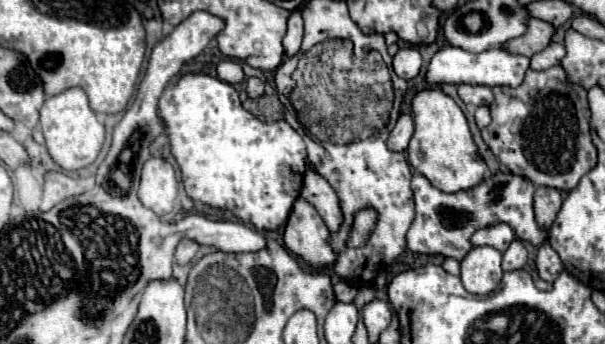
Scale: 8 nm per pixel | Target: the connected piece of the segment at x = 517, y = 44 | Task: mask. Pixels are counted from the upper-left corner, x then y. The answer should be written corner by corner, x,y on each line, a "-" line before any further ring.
530,18
526,24
526,32
518,38
512,38
504,44
504,50
512,54
522,54
522,56
532,56
540,50
544,50
552,42
552,34
556,28
552,24
546,24
538,18

